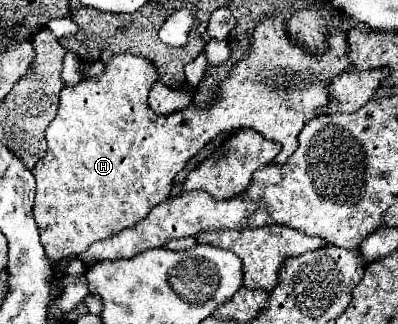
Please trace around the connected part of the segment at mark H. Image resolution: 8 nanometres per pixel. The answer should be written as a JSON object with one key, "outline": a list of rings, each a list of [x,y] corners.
{"outline":[[[270,16],[266,22],[256,26],[254,44],[248,56],[244,56],[244,60],[234,66],[234,74],[222,82],[214,106],[206,106],[206,110],[202,110],[192,102],[186,110],[180,110],[172,116],[160,116],[150,110],[148,90],[158,80],[158,72],[154,64],[134,54],[114,56],[100,78],[82,80],[74,88],[64,88],[60,92],[58,114],[46,128],[46,156],[32,168],[36,178],[34,218],[48,258],[58,260],[78,256],[90,244],[138,224],[154,206],[168,198],[172,180],[186,166],[186,162],[222,132],[236,128],[258,130],[264,138],[272,138],[274,142],[282,144],[274,164],[284,164],[298,148],[302,126],[328,102],[326,88],[330,80],[350,66],[346,34],[330,32],[328,44],[330,48],[326,54],[312,56],[286,36],[286,24],[282,16]]]}

